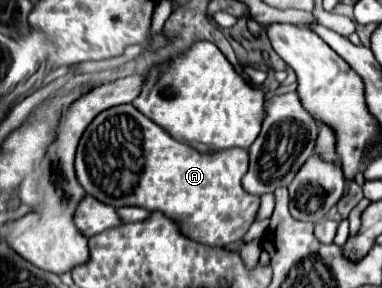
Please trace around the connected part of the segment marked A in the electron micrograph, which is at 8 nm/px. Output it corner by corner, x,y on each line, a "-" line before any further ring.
131,103
117,105
99,113
85,129
75,159
77,179
87,191
87,195
113,207
133,205
147,211
161,211
165,217
177,223
179,231
187,239
209,247
229,247
231,243
239,241
255,219
255,213
259,209
259,197
249,197
249,193
241,189
241,177
245,175
247,165
249,155
245,149
199,153
187,143
173,139
157,123
149,121
149,117
139,113

